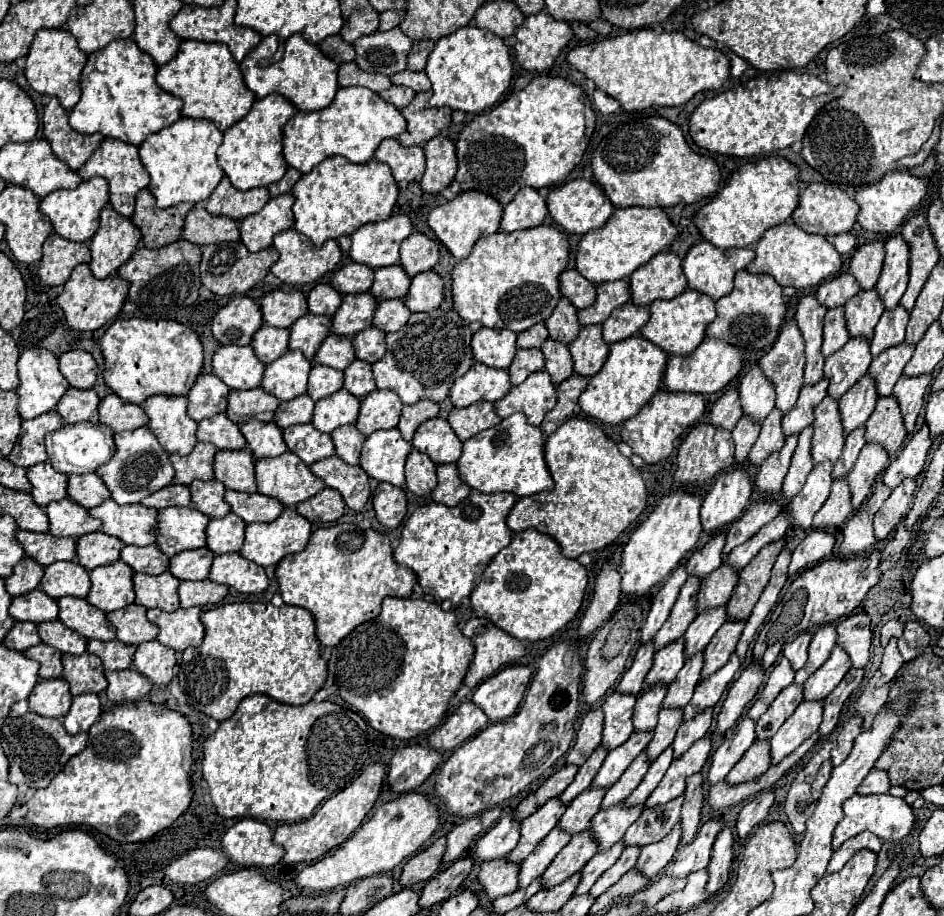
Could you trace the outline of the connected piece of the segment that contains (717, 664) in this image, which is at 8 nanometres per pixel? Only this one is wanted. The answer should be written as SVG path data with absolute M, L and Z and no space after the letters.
M726 621L716 631L716 637L708 643L708 649L704 649L702 677L712 675L714 671L718 671L724 665L724 661L730 659L730 655L736 649L736 643L740 639L744 625L746 625L746 621Z

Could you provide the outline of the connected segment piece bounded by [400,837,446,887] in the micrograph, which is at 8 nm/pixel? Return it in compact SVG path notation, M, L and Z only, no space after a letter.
M440 837L430 847L420 851L418 855L414 855L404 865L404 871L402 871L402 877L400 877L400 885L402 887L410 887L410 885L416 885L420 881L428 881L430 877L434 877L440 871L440 867L442 867L444 849L446 849L446 837Z

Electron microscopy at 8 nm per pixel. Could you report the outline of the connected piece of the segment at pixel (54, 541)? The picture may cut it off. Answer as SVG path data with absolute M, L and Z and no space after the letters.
M18 531L16 539L22 545L26 557L38 561L44 567L56 561L72 561L76 557L76 543L70 537L54 537L50 533Z

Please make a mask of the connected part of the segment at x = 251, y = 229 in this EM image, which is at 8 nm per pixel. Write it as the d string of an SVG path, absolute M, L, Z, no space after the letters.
M290 193L270 199L258 213L240 221L240 243L250 251L260 251L272 245L272 237L294 225L294 197Z

